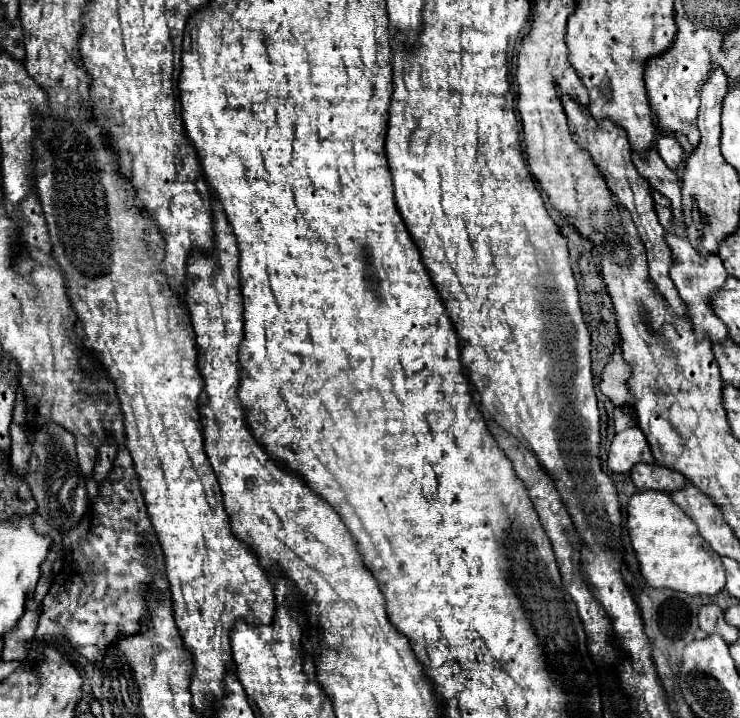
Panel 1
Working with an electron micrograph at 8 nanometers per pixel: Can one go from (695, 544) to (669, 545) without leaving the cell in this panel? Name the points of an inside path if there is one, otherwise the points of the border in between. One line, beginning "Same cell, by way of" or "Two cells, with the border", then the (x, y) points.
Same cell, by way of (683, 544)

